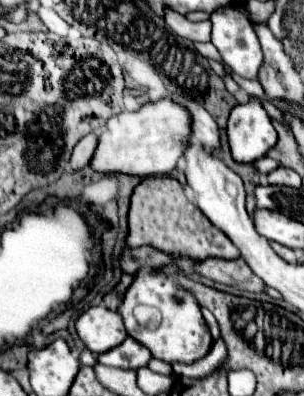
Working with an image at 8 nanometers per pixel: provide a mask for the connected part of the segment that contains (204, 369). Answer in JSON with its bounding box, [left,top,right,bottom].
[173,337,229,379]

